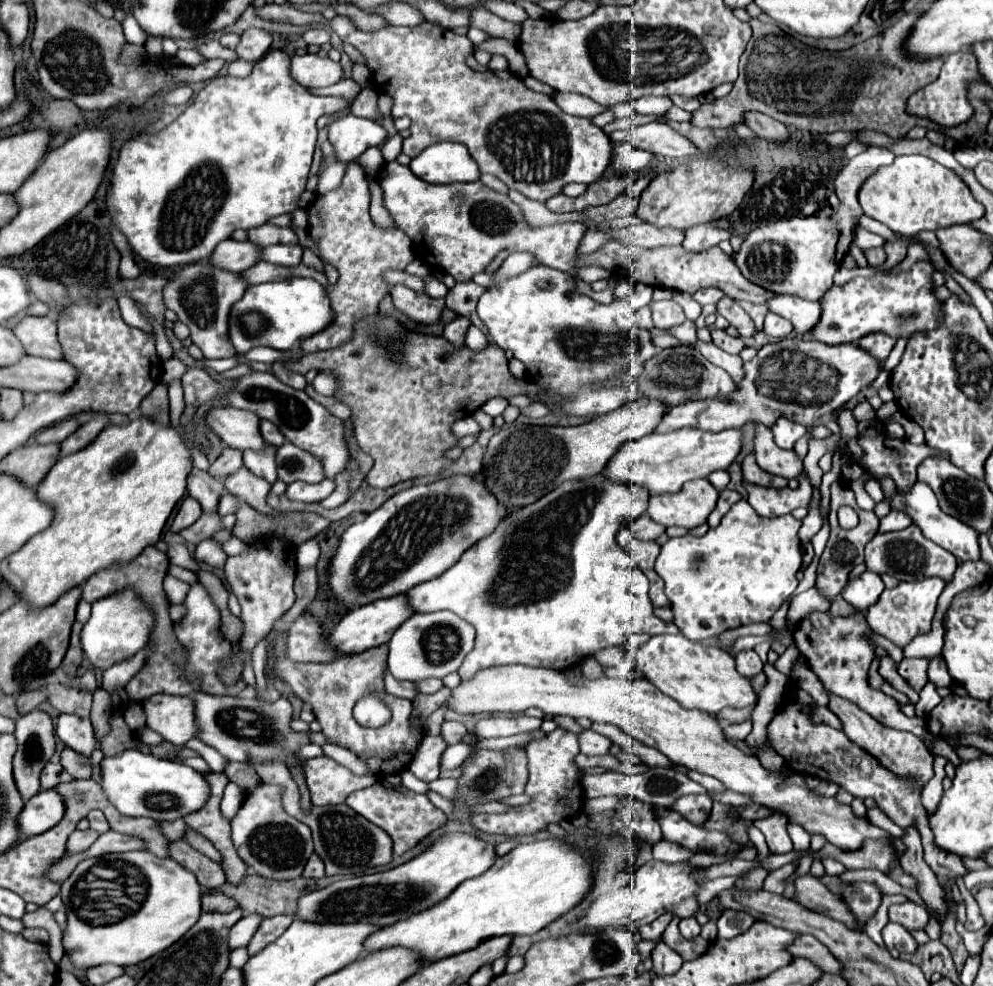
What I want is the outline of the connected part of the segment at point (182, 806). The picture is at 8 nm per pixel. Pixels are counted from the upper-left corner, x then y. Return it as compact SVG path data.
M127 749L113 757L103 757L99 769L99 785L103 793L123 815L173 821L201 809L209 797L209 785L201 773L183 765L181 761L143 755L137 749Z

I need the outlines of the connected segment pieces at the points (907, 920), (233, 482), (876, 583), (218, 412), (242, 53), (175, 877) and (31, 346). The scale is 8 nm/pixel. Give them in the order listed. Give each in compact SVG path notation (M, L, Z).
M903 903L889 907L889 921L905 925L907 929L925 929L929 921L929 913L923 905L917 903Z
M241 467L237 473L231 473L225 481L225 487L229 493L233 493L235 497L247 501L253 509L261 511L261 513L273 513L279 515L277 511L273 511L271 507L267 507L265 497L269 493L269 483L265 483L265 479L249 473L249 469Z
M865 571L857 579L847 583L847 587L843 589L843 599L855 609L869 609L881 597L883 589L885 585L881 577L873 571Z
M217 407L207 413L205 421L209 429L219 435L229 447L241 451L265 447L265 441L259 433L259 419L255 417L255 413L233 407Z
M251 27L241 35L241 41L235 51L243 61L257 61L267 53L269 45L271 45L271 35L263 29Z
M147 851L109 853L105 857L91 857L81 861L75 871L61 885L61 899L67 911L67 925L63 929L63 949L75 969L91 969L97 965L135 965L161 953L185 935L201 915L201 885L195 875L177 861L159 859Z
M25 317L13 333L19 337L29 355L63 359L61 345L57 341L57 325L49 317Z

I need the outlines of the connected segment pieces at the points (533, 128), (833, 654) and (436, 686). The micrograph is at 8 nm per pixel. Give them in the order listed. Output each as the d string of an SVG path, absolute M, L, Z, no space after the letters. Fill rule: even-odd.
M289 3L265 5L257 9L257 15L269 21L283 21L293 25L329 23L331 29L341 37L343 43L353 45L365 59L373 73L373 87L377 91L389 91L393 97L393 117L411 117L411 135L403 141L403 153L409 157L419 155L425 147L439 141L457 141L467 145L471 157L477 161L481 173L491 173L499 177L507 187L517 189L529 199L545 203L547 199L559 195L569 183L595 183L601 179L603 171L611 159L611 141L601 127L595 127L589 119L567 115L559 105L545 93L531 91L525 87L521 77L511 71L473 71L465 65L465 57L473 53L473 43L467 35L457 35L435 23L421 23L417 27L385 27L373 33L359 31L347 17L337 15L333 21L325 21L319 13L305 13ZM543 145L545 145L545 181L543 181Z
M831 611L809 613L809 617L801 619L799 631L805 633L807 643L809 643L809 649L799 649L799 651L807 659L809 669L821 679L825 689L857 703L863 711L867 711L871 717L881 721L881 725L887 725L897 731L909 731L917 737L925 735L925 731L927 731L925 719L921 719L921 717L909 719L901 711L901 705L893 697L889 697L883 691L873 689L869 685L869 667L871 667L873 659L877 657L875 655L877 645L869 637L869 625L867 625L863 611L855 611L853 615L847 615L847 617L833 615Z
M425 679L415 685L419 687L419 693L437 693L443 687L443 681L441 679Z

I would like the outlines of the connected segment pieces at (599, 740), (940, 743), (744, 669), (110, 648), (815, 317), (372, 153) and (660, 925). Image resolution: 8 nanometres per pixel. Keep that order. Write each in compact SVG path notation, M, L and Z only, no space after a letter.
M585 729L583 733L579 733L579 745L581 745L581 753L589 755L589 757L599 757L599 755L607 755L611 741L591 729Z
M936 740L931 752L949 758L955 767L962 763L960 757L955 753L953 747L943 740Z
M753 649L737 653L735 655L735 663L737 663L737 671L741 675L747 675L747 677L753 677L759 671L763 671L763 661L759 659L759 655Z
M125 589L123 593L117 593L117 595L111 595L93 603L91 617L81 629L83 655L91 663L93 669L105 671L111 665L127 661L137 651L141 651L149 641L151 629L153 629L153 617L149 615L149 609L141 605L141 601L137 601L131 589Z
M775 295L769 301L769 311L789 319L799 335L809 335L813 325L821 319L821 305L817 301L805 301L789 295Z
M369 147L369 149L359 157L359 163L361 163L363 167L373 169L373 171L377 173L385 161L383 161L383 155L381 155L381 149L379 149L379 147Z
M665 913L665 915L657 917L653 923L643 925L643 927L639 929L639 933L641 933L643 939L661 939L661 935L663 935L663 931L667 929L669 921L671 921L671 913Z

